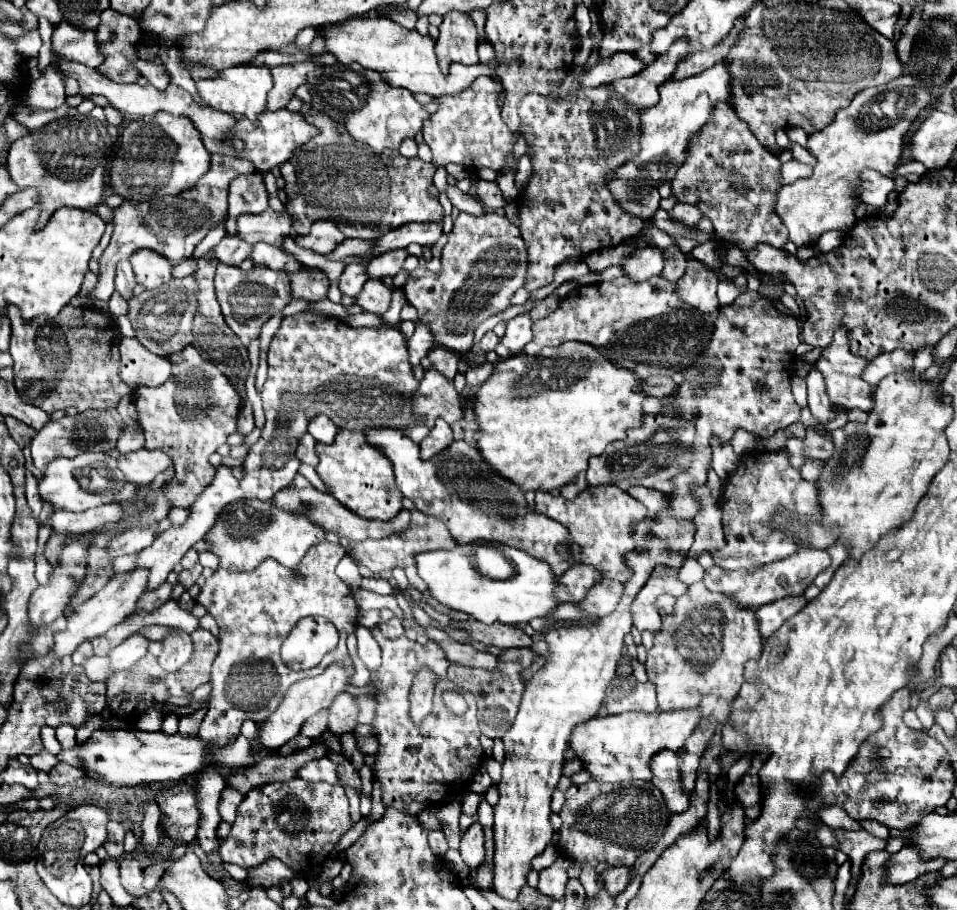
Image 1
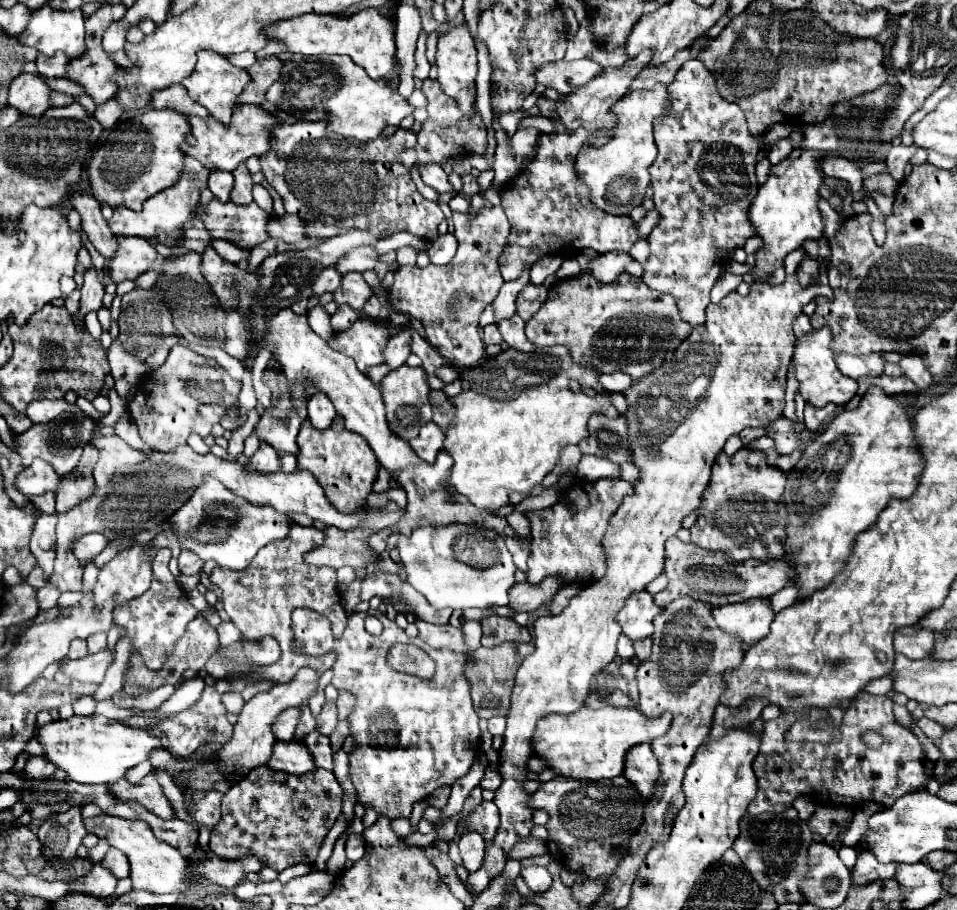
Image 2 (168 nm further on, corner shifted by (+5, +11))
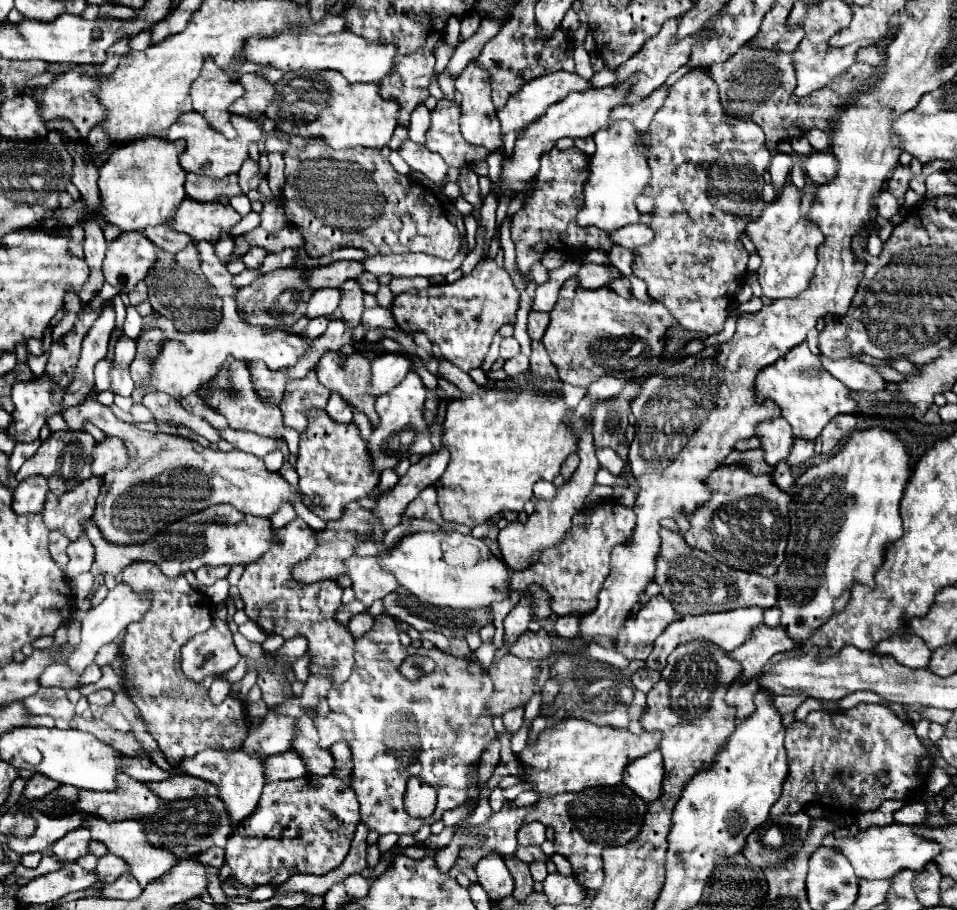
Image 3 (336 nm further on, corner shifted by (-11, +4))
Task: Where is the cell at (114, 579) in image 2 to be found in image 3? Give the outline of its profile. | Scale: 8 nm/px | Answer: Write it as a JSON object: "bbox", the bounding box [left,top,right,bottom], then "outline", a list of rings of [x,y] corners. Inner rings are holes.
{"bbox":[68,581,152,673],"outline":[[[124,581],[118,583],[114,589],[110,589],[106,599],[98,607],[90,607],[90,611],[82,619],[82,641],[76,647],[76,651],[72,653],[72,657],[68,659],[68,665],[76,673],[82,673],[94,661],[94,655],[98,653],[98,649],[104,643],[112,643],[122,629],[126,629],[130,623],[134,623],[136,619],[142,619],[146,615],[150,603],[152,603],[152,599],[148,599],[148,595],[140,595],[140,593],[132,591],[128,587],[128,583],[124,583]]]}

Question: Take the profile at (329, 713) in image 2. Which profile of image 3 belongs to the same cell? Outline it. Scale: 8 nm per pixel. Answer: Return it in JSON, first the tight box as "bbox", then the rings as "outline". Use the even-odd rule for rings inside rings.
{"bbox":[314,717,344,749],"outline":[[[316,717],[314,719],[314,723],[316,723],[316,729],[318,729],[318,735],[320,735],[320,747],[324,747],[324,749],[330,749],[336,741],[340,741],[342,739],[342,735],[344,735],[344,731],[338,727],[338,725],[334,725],[330,719],[326,719],[326,717]]]}

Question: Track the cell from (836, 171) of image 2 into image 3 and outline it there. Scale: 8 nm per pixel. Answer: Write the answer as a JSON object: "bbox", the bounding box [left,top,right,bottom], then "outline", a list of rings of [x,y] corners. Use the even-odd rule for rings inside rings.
{"bbox":[804,151,836,185],"outline":[[[830,151],[828,153],[812,153],[804,161],[804,171],[814,183],[824,185],[824,183],[832,181],[832,177],[836,177],[836,157]]]}

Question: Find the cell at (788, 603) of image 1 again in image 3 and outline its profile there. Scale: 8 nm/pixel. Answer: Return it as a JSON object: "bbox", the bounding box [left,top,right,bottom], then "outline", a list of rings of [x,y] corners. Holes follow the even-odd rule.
{"bbox":[646,607,764,671],"outline":[[[746,607],[746,609],[734,609],[734,611],[726,611],[726,613],[706,613],[706,615],[688,615],[682,617],[682,621],[672,623],[654,643],[652,655],[646,659],[646,665],[650,669],[662,671],[666,667],[666,657],[674,651],[676,645],[690,641],[690,639],[704,639],[704,641],[712,641],[718,647],[722,647],[724,651],[734,651],[736,647],[740,647],[742,643],[746,643],[746,639],[752,637],[752,631],[756,627],[764,625],[764,609],[760,607]]]}

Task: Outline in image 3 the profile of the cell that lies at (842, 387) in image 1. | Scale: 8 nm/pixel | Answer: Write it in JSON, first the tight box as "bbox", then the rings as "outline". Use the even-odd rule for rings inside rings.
{"bbox":[756,343,856,439],"outline":[[[806,343],[792,349],[786,357],[776,361],[774,365],[762,369],[756,377],[756,393],[760,401],[762,399],[776,401],[778,407],[782,409],[782,417],[792,425],[794,437],[802,439],[816,439],[824,429],[824,425],[836,415],[856,411],[856,401],[852,401],[850,389],[820,367],[820,357],[814,355]],[[808,381],[812,383],[814,389],[806,387]]]}

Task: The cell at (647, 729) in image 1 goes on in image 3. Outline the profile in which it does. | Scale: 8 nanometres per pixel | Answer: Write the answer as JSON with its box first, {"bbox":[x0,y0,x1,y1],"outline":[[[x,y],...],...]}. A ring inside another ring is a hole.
{"bbox":[518,717,660,795],"outline":[[[566,717],[560,723],[546,727],[534,747],[524,747],[518,761],[526,767],[524,781],[530,781],[540,795],[556,795],[564,791],[582,791],[588,787],[612,787],[622,783],[622,773],[628,763],[660,747],[658,731],[644,731],[640,735],[628,729],[600,727],[584,719]]]}

